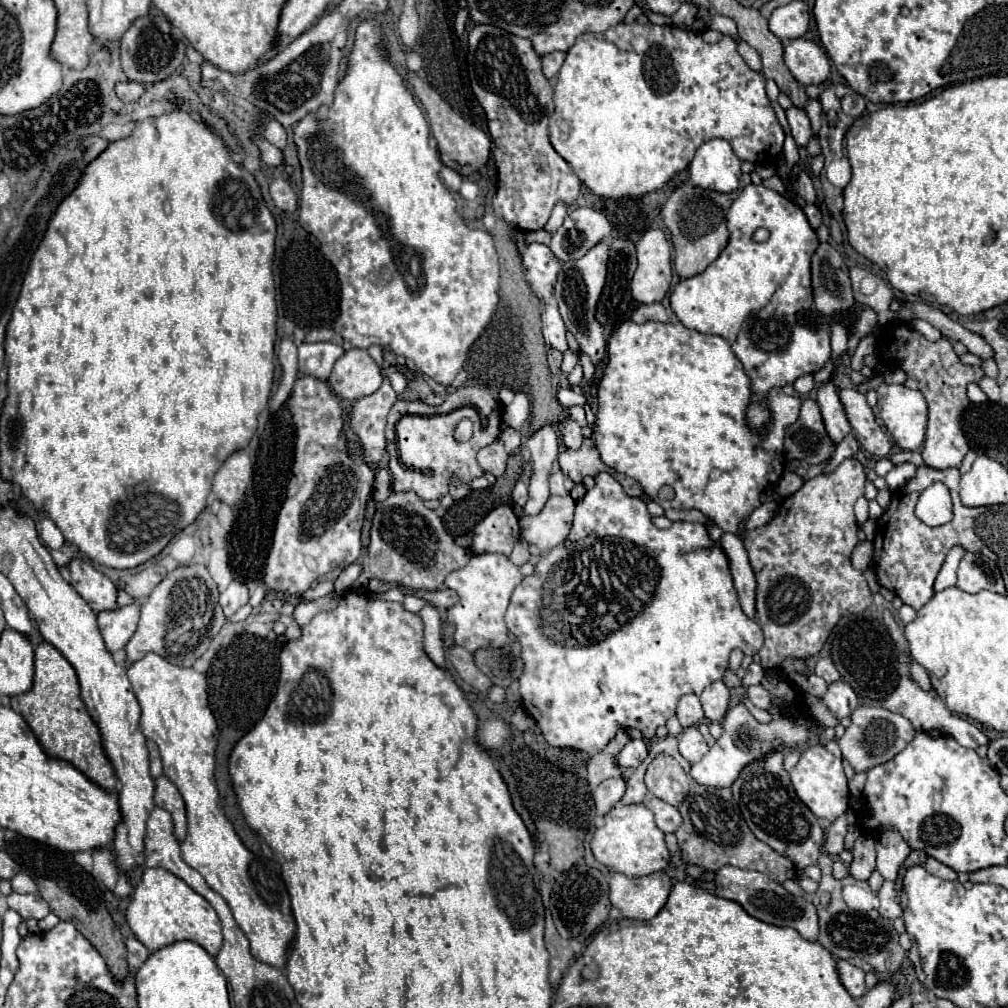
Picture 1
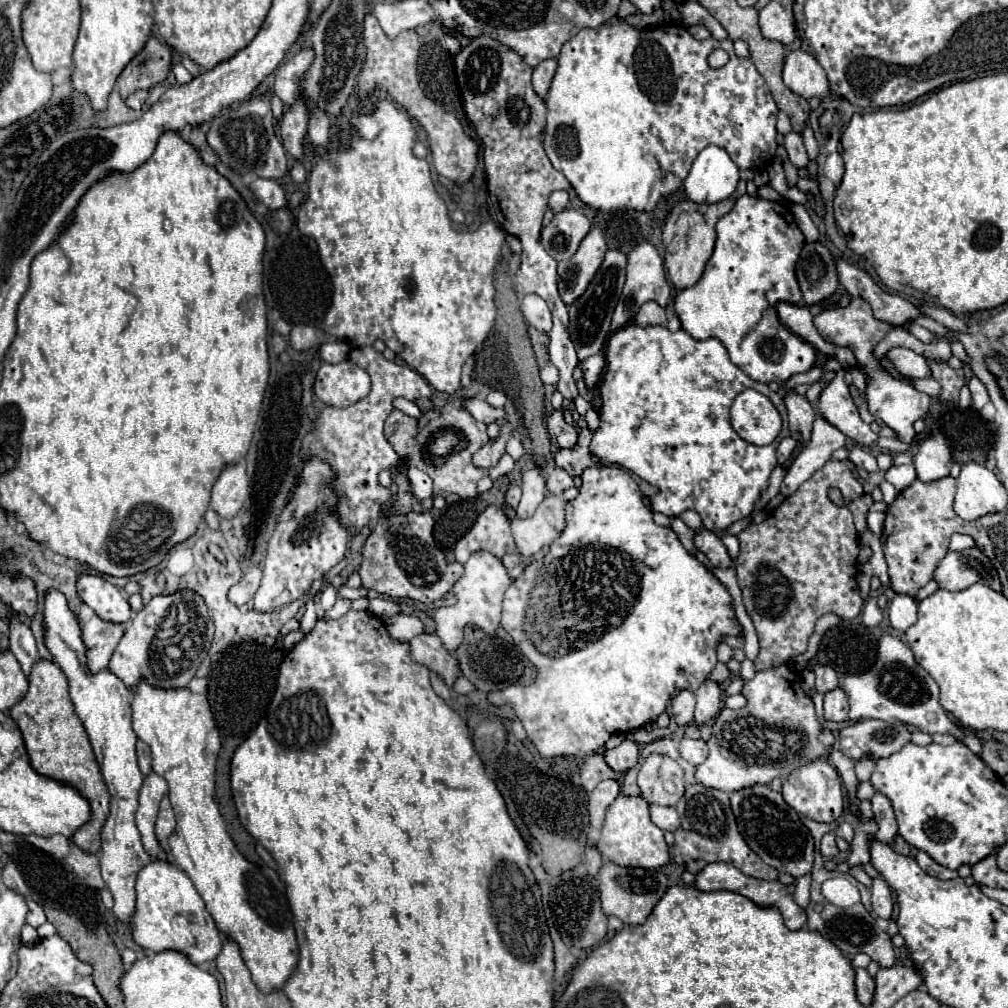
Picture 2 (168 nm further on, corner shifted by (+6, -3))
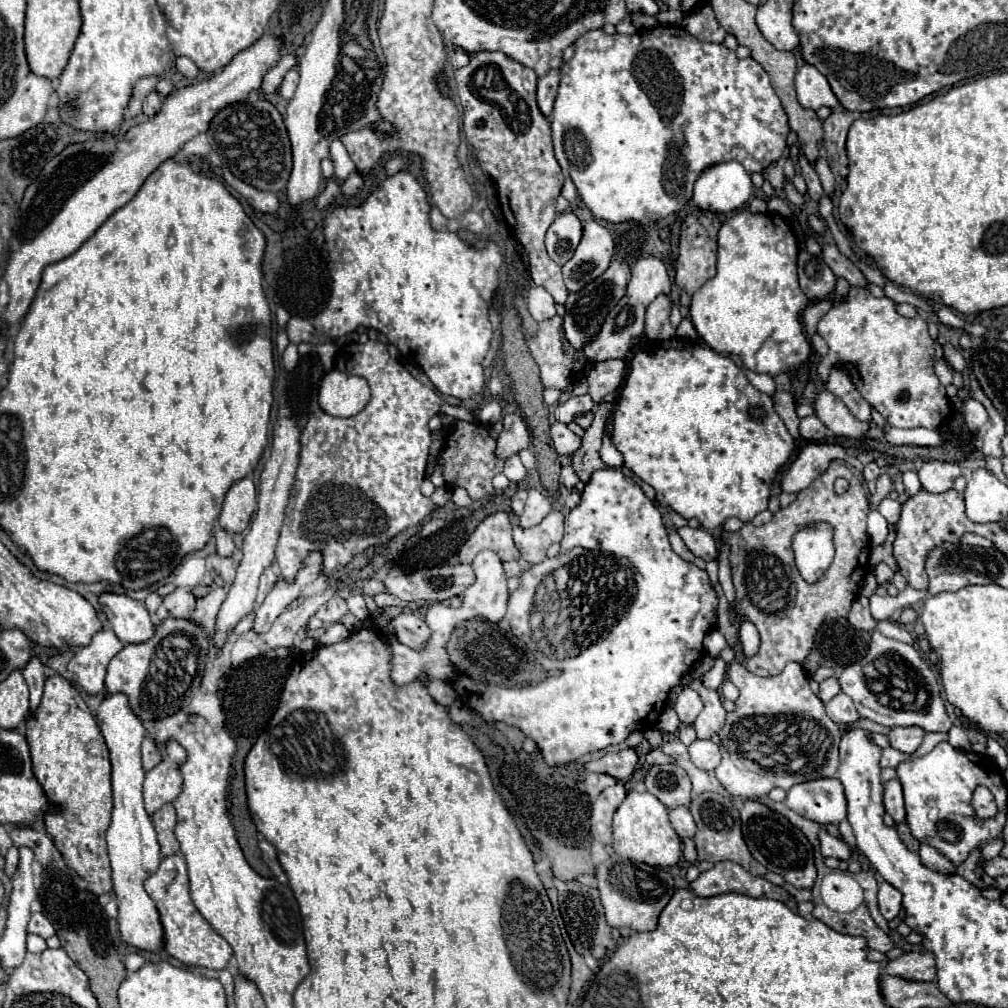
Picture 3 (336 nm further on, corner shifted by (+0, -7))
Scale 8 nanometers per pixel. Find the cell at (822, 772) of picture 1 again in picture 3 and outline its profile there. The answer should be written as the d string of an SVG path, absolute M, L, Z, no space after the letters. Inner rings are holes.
M821 778L793 786L785 804L817 824L839 824L847 816L847 800L837 778Z

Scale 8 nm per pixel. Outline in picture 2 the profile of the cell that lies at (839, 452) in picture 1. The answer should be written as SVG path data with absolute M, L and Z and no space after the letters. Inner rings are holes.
M849 446L849 460L857 466L857 468L863 468L867 472L879 472L879 466L877 466L877 460L873 454L865 452L863 448L859 446Z

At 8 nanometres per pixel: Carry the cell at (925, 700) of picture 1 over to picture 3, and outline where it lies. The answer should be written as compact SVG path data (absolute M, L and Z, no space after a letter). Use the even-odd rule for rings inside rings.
M877 630L871 632L871 646L865 658L843 668L839 676L841 690L853 698L861 718L869 718L889 728L921 726L925 732L949 732L951 720L945 712L937 680L935 668L915 646L885 638Z

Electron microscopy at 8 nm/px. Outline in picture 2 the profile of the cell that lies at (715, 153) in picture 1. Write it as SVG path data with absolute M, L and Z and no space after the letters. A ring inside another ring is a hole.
M707 146L693 160L689 176L683 180L683 188L689 200L703 202L721 202L733 194L739 182L739 168L719 146Z

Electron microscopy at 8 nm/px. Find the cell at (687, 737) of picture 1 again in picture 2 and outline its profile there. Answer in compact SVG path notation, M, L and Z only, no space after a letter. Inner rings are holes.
M681 738L681 742L679 742L679 752L681 752L681 756L683 756L689 764L697 766L697 764L701 764L701 762L707 758L707 744L705 744L703 740Z

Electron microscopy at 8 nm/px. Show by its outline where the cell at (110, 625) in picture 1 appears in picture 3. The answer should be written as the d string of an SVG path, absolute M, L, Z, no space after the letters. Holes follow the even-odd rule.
M111 630L97 632L91 644L79 648L79 652L75 652L71 662L67 664L67 670L75 674L75 686L87 696L103 694L107 664L121 648L123 642Z

